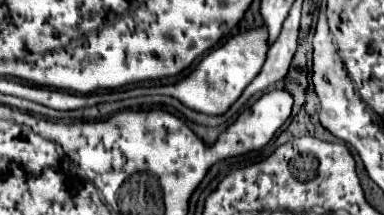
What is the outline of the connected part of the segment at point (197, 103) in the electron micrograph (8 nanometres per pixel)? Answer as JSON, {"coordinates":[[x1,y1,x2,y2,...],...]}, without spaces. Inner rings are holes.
{"coordinates":[[253,29,241,35,231,37,225,45,211,51,203,57,197,67,179,83,173,85,153,86,153,95,166,95,181,101,185,107,203,113,203,115,223,115,243,93,243,89,255,79,265,63,267,45,265,45,265,29]]}

